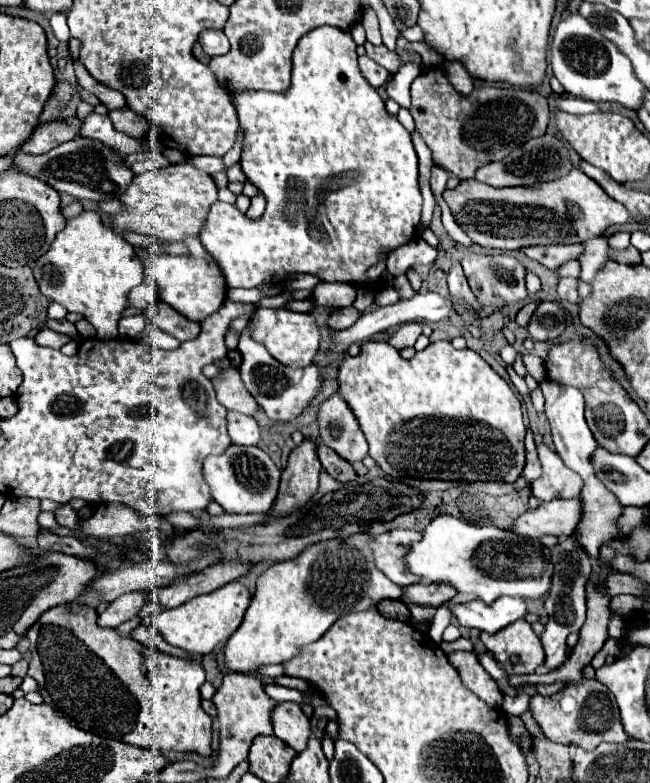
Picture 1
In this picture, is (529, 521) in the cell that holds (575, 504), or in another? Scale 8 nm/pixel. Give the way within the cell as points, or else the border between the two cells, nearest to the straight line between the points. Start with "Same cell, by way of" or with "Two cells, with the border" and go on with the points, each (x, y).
Same cell, by way of (552, 516)

